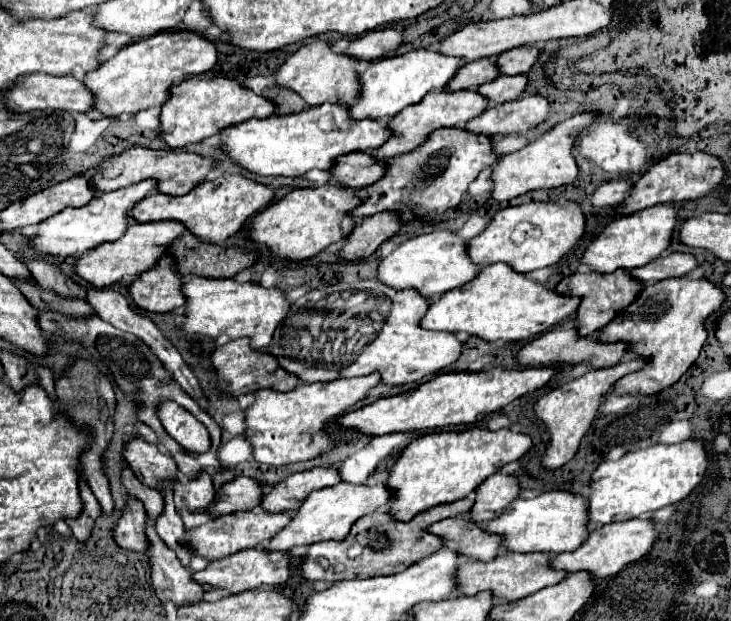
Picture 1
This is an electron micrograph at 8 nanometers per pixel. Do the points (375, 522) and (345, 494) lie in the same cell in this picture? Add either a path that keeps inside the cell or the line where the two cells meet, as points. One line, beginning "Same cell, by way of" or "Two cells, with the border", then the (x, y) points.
Two cells, with the border (317, 543), (325, 540), (344, 540), (344, 537), (350, 532), (351, 526), (359, 518), (371, 514), (371, 512), (375, 512), (378, 509), (389, 510)

